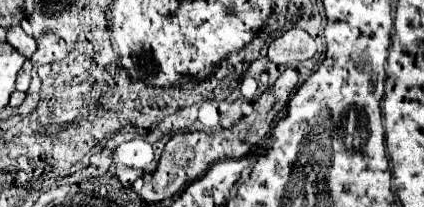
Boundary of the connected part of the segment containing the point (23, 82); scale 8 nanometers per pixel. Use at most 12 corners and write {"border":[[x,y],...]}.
{"border":[[31,61],[17,75],[17,91],[27,91],[31,81]]}

